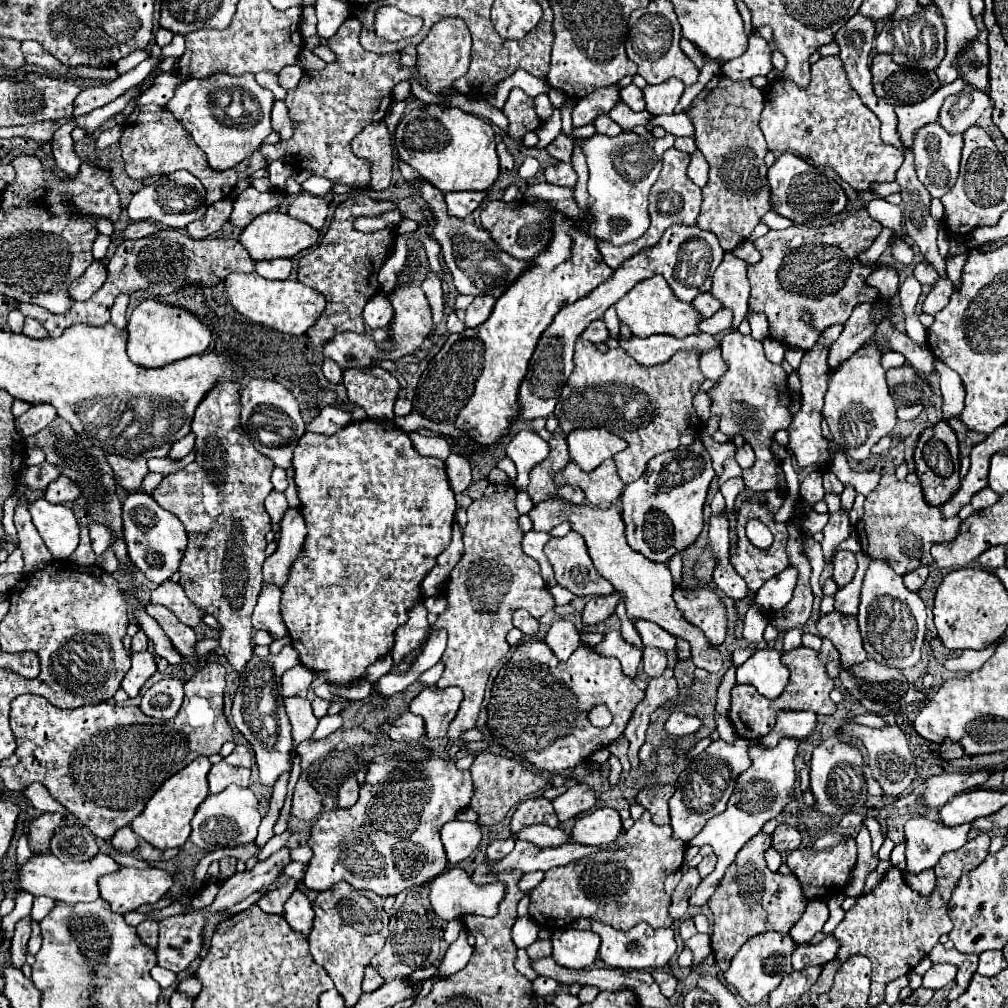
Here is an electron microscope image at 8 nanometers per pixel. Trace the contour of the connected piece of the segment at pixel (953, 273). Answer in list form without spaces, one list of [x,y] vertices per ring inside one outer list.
[[[969,250],[964,252],[964,254],[956,254],[956,256],[952,256],[952,258],[948,258],[946,260],[946,274],[948,274],[948,278],[958,286],[958,282],[960,282],[960,274],[962,274],[962,268],[964,268],[964,264],[966,264],[966,260],[968,260]]]

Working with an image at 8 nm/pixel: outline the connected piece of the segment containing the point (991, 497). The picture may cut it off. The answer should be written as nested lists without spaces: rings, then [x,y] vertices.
[[[984,488],[984,492],[980,490],[980,494],[976,494],[970,504],[974,506],[974,510],[982,510],[982,508],[992,506],[998,500],[1000,500],[1000,494],[996,494],[992,488]]]

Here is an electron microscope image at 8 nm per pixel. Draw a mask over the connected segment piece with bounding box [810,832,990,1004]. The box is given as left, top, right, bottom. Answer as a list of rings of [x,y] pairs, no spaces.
[[[980,832],[974,840],[968,840],[966,846],[962,846],[956,852],[948,852],[940,858],[940,862],[934,866],[936,872],[936,888],[930,896],[916,894],[902,876],[902,870],[892,866],[882,882],[868,894],[860,896],[856,904],[846,912],[844,920],[834,930],[834,936],[842,942],[838,958],[822,968],[822,974],[818,982],[810,988],[814,994],[826,994],[832,988],[834,974],[838,966],[846,962],[852,954],[864,954],[872,962],[872,990],[870,990],[870,1004],[884,1002],[884,988],[888,982],[908,974],[914,970],[914,966],[928,956],[928,952],[938,944],[942,934],[948,934],[952,930],[952,922],[948,918],[946,906],[950,902],[950,892],[956,888],[960,874],[972,870],[982,862],[988,854],[990,836],[986,832]]]

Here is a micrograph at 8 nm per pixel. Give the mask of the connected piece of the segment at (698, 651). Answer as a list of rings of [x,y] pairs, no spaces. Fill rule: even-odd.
[[[556,496],[556,498],[550,498],[550,500],[536,504],[534,510],[530,512],[530,518],[534,522],[534,530],[538,530],[538,532],[550,532],[554,526],[558,526],[562,522],[570,522],[572,530],[582,534],[582,538],[586,540],[588,554],[590,554],[596,570],[608,582],[612,582],[614,590],[620,590],[624,594],[624,604],[626,604],[630,620],[638,620],[638,618],[650,620],[654,624],[662,626],[674,638],[682,638],[682,640],[690,642],[692,662],[698,668],[704,668],[708,672],[718,672],[722,668],[720,652],[708,642],[700,628],[692,626],[684,618],[684,614],[678,610],[676,602],[672,600],[674,584],[672,584],[672,576],[670,576],[668,566],[650,562],[640,552],[634,552],[628,546],[626,534],[624,534],[624,522],[620,516],[620,506],[610,506],[606,510],[592,508],[588,504],[576,506],[576,504],[564,502],[562,498]]]

